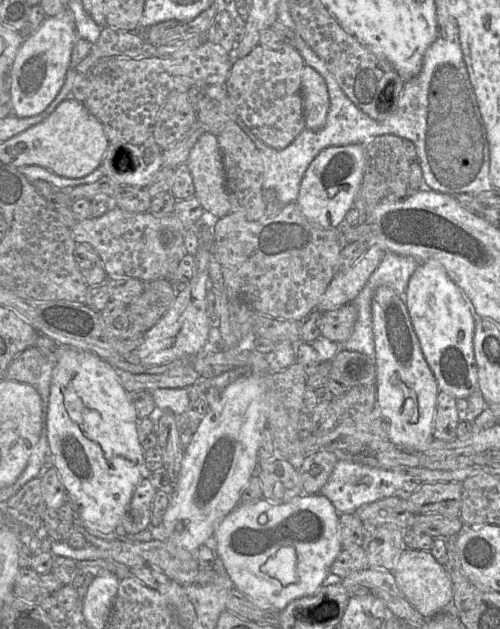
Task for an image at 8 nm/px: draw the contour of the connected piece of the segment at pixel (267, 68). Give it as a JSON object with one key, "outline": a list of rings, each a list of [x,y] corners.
{"outline":[[[258,44],[245,57],[235,59],[226,80],[226,90],[239,118],[266,145],[281,150],[306,128],[301,97],[304,59],[293,46],[269,49]]]}

